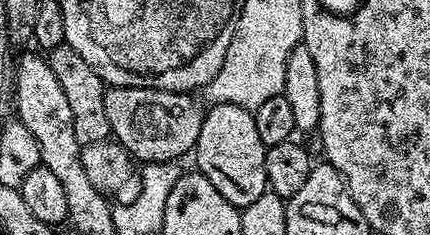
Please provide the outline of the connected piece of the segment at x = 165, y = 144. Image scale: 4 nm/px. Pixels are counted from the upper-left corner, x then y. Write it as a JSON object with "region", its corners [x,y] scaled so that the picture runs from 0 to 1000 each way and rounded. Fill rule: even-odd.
{"region":[[[340,370],[244,374],[247,506],[256,506],[260,583],[277,600],[309,677],[326,694],[358,685],[416,689],[449,647],[460,609],[460,557],[470,557],[477,451],[453,430],[444,391],[407,396],[384,379]]]}

